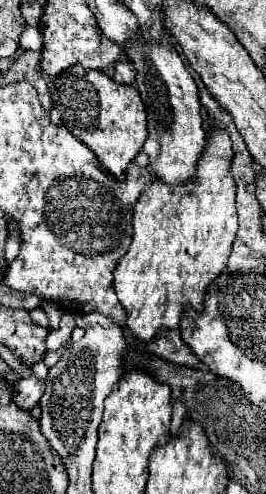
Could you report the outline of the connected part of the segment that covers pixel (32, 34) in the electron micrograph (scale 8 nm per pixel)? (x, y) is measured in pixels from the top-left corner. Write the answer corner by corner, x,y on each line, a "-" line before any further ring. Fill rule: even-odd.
26,25
26,29
20,35
20,47
22,49
32,49
32,51
40,51
44,45
44,35
38,27

